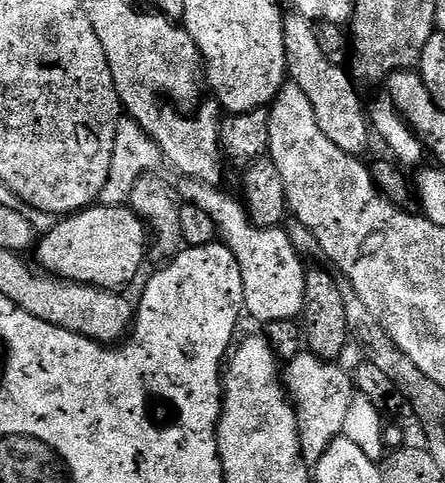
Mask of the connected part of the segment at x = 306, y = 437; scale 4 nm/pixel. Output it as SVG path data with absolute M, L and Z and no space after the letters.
M308 349L290 360L282 372L283 386L287 388L288 396L299 414L299 436L303 459L309 465L314 465L325 457L325 449L333 445L333 441L343 435L345 416L349 405L357 396L355 380L338 362L327 362Z

